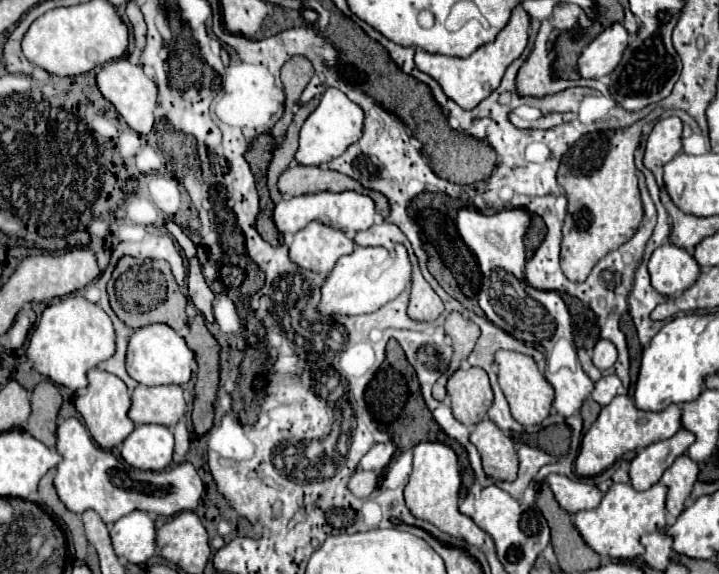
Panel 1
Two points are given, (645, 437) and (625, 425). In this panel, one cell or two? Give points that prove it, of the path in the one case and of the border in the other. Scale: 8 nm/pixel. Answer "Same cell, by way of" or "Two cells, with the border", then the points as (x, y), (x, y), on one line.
Same cell, by way of (635, 436)

